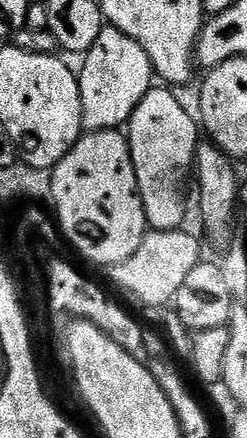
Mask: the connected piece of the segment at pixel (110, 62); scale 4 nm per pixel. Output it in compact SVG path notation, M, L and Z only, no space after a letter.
M108 25L102 26L99 37L95 37L95 45L86 51L83 56L85 68L79 71L81 80L81 122L86 132L111 131L121 129L128 124L130 117L135 113L139 101L154 86L155 72L145 50L136 43L127 33Z

